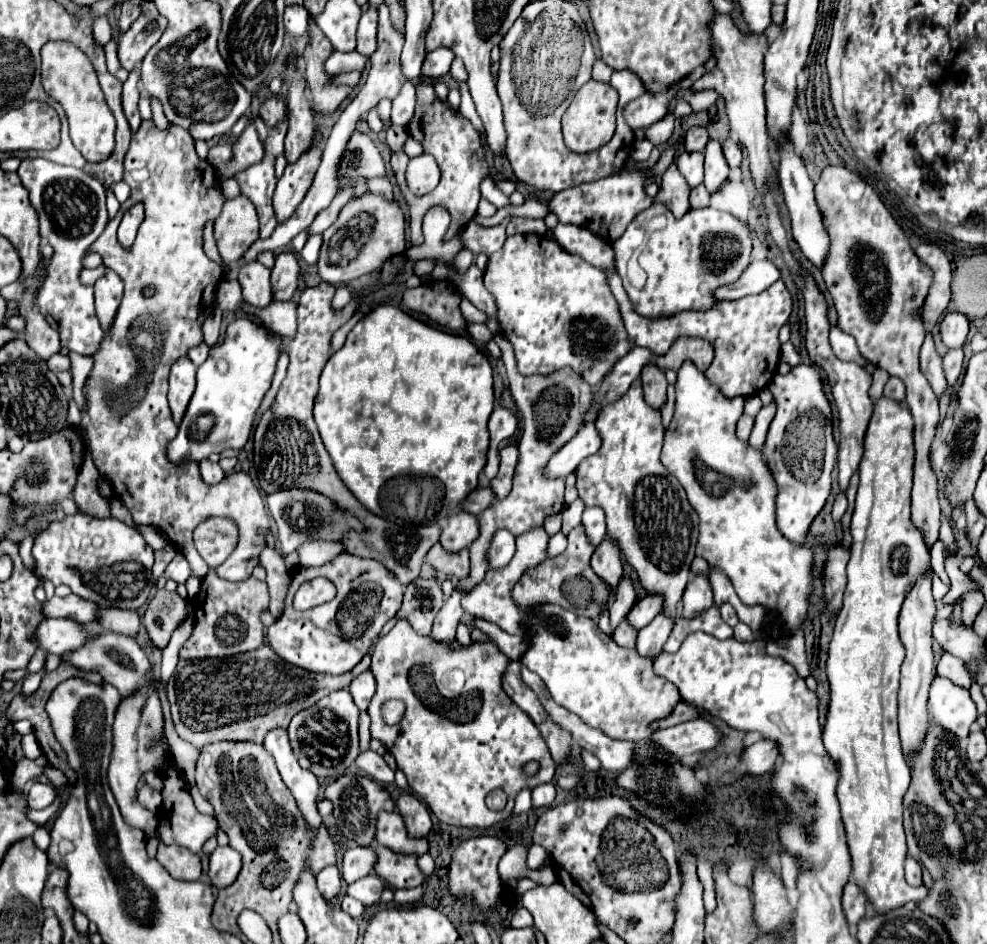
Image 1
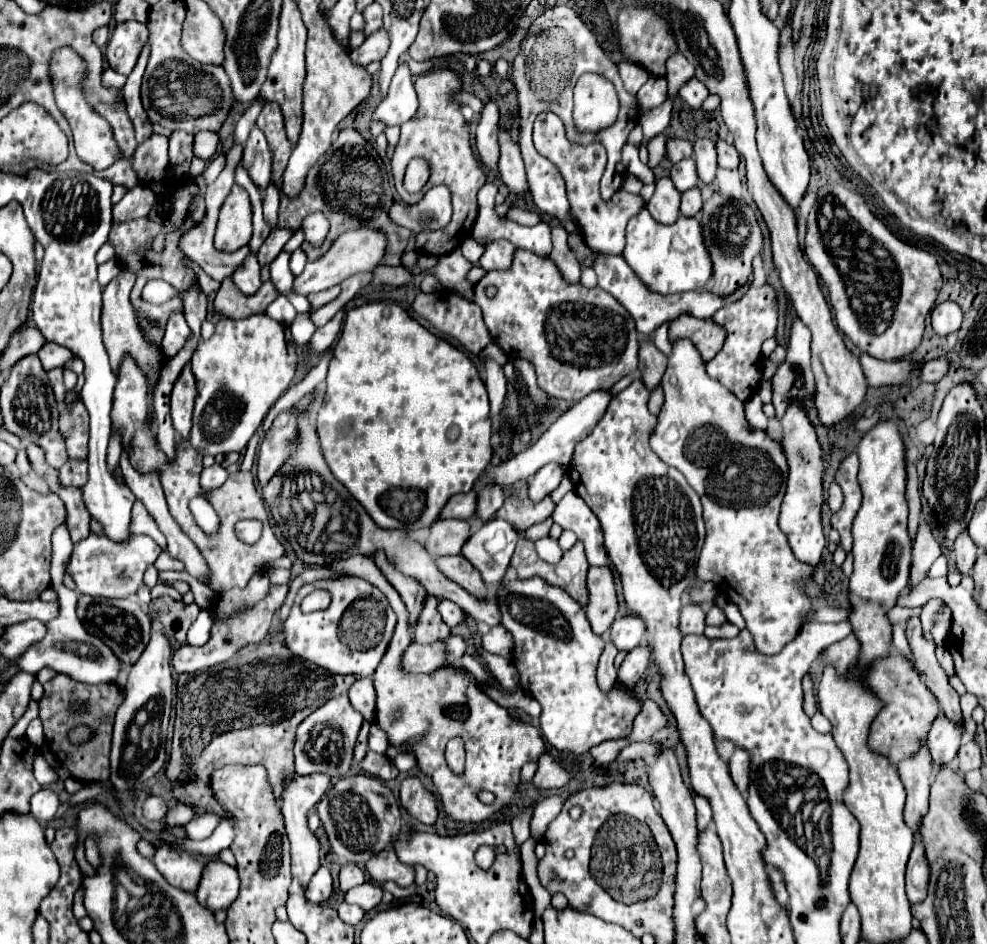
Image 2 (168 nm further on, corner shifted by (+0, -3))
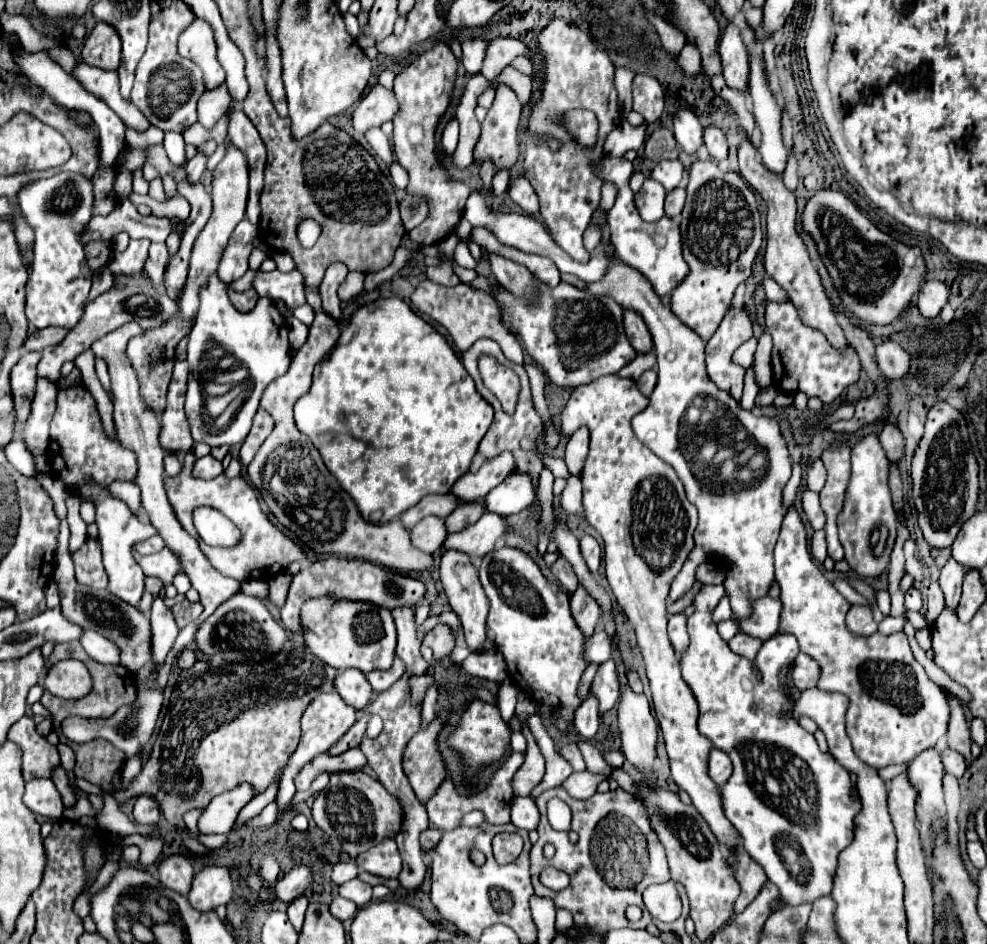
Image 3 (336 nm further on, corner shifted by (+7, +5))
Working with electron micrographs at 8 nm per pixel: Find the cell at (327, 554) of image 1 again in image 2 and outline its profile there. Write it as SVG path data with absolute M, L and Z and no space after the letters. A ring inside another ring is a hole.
M363 555L337 559L337 563L325 563L325 567L331 571L345 571L345 575L363 577L373 583L387 595L397 615L393 639L373 675L377 691L375 723L387 733L389 745L397 747L399 753L411 753L415 757L419 771L435 783L435 793L441 799L441 809L447 819L457 823L481 823L493 813L501 813L517 795L521 767L529 761L537 763L539 757L547 753L547 745L539 729L523 719L511 717L505 707L497 705L479 687L475 675L457 663L439 667L429 675L413 675L405 671L401 667L401 655L413 643L413 635L409 635L409 611L405 611L405 603L401 603L399 593L389 585L375 563ZM415 737L421 739L409 745ZM453 737L461 737L465 741L467 759L461 775L453 773L445 759L445 745ZM481 791L495 793L497 801L493 805L481 803Z

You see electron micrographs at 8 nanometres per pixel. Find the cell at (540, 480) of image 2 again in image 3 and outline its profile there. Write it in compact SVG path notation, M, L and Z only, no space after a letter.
M514 473L514 475L508 475L498 487L494 487L486 495L484 509L488 513L508 517L528 509L532 501L534 501L534 489L532 489L530 477Z

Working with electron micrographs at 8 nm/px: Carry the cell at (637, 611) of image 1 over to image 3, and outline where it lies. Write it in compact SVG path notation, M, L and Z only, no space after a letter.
M596 629L596 633L592 637L586 639L586 661L590 663L604 663L606 659L610 659L612 647L610 647L610 637L606 635L606 631Z

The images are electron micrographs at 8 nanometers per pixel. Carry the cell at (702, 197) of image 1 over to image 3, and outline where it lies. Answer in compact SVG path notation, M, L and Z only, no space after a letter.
M678 187L678 189L670 191L670 193L666 195L666 203L664 203L664 215L666 215L666 217L670 217L670 219L678 217L678 215L682 213L684 199L686 199L686 191L684 191L682 187Z

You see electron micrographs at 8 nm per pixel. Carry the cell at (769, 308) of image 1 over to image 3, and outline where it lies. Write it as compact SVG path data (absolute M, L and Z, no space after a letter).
M730 309L718 331L706 343L706 367L708 377L736 401L742 397L746 369L732 363L732 353L752 337L752 323L746 309Z

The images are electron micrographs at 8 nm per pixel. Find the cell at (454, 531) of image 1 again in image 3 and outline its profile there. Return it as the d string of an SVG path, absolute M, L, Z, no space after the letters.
M426 517L410 529L412 545L424 553L434 553L436 549L440 549L446 535L448 531L444 527L444 519L438 519L438 517Z

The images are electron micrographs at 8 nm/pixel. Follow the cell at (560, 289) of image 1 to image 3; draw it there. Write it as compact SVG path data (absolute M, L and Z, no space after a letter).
M480 275L472 287L484 289L496 297L502 323L522 339L528 355L546 377L560 387L578 387L602 375L618 373L636 357L622 329L624 309L612 297L594 299L588 291L580 291L568 283L560 283L554 289L538 283L538 299L528 305L526 299L514 297L502 285L492 285L484 275Z

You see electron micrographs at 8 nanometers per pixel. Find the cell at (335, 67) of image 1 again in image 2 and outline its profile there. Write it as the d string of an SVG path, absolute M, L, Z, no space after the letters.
M381 29L379 33L371 35L365 39L365 43L357 49L351 49L351 59L357 65L367 67L373 61L381 61L385 57L385 51L389 49L389 37L385 33L385 29Z

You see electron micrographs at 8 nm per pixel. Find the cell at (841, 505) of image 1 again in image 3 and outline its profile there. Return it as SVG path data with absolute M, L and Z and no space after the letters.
M820 459L812 461L812 465L808 467L808 471L806 471L806 483L808 483L808 487L812 491L816 491L816 493L822 491L824 483L826 483L826 469L824 469Z

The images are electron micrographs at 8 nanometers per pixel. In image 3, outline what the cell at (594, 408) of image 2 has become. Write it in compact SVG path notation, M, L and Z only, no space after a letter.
M500 453L496 459L486 461L478 473L462 475L452 487L450 495L454 495L460 503L482 501L490 489L494 489L502 479L506 479L514 471L514 459L510 453Z

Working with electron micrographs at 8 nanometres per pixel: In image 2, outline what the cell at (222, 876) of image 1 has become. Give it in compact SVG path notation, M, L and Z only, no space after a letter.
M209 861L203 869L203 877L197 889L197 899L203 907L227 909L239 895L237 869L223 861Z

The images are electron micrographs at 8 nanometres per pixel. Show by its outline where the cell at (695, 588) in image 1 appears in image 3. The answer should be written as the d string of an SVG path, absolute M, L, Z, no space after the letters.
M676 613L668 619L668 637L678 655L688 647L688 631L686 631L686 617L684 613Z

